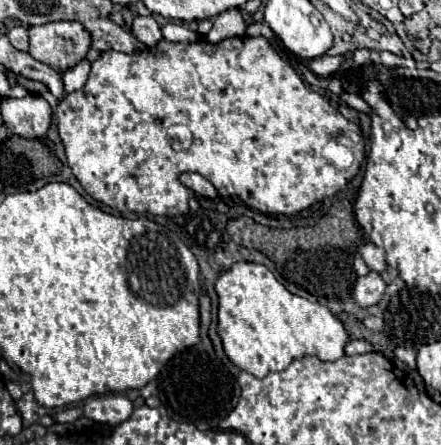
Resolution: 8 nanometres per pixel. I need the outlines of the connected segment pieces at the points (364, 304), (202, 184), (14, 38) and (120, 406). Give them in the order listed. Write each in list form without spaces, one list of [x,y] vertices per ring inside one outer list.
[[[370,272],[362,278],[358,278],[358,282],[352,290],[352,298],[360,308],[370,308],[370,306],[376,306],[382,300],[384,288],[386,288],[386,284],[384,284],[382,276]]]
[[[182,174],[180,180],[182,180],[184,186],[188,186],[190,190],[194,190],[198,196],[204,196],[204,198],[216,198],[218,196],[218,192],[212,186],[212,182],[206,180],[200,174]]]
[[[14,26],[8,32],[8,38],[16,50],[28,50],[28,30],[24,26]]]
[[[124,394],[96,396],[96,398],[86,400],[84,404],[86,418],[94,422],[110,424],[110,426],[118,426],[120,422],[130,418],[130,414],[132,414],[132,402]]]

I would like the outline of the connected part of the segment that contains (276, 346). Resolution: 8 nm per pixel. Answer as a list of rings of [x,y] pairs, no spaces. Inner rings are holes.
[[[238,262],[238,266],[232,266],[218,278],[216,292],[220,298],[218,334],[222,338],[228,358],[240,370],[246,370],[256,378],[264,378],[270,372],[284,370],[286,364],[302,360],[304,356],[316,356],[322,362],[336,362],[344,356],[344,348],[350,342],[350,334],[346,332],[344,324],[326,306],[290,294],[266,266],[254,262]]]

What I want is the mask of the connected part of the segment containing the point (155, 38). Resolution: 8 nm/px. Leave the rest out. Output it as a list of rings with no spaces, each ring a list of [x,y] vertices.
[[[136,16],[132,22],[132,34],[146,46],[156,46],[162,40],[162,30],[152,16]]]

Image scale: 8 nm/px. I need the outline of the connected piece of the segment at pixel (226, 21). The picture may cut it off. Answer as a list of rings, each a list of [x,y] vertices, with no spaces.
[[[230,8],[214,18],[214,26],[208,32],[206,40],[216,44],[216,42],[222,42],[226,38],[244,36],[244,32],[246,32],[246,24],[242,20],[242,12],[238,8]]]

